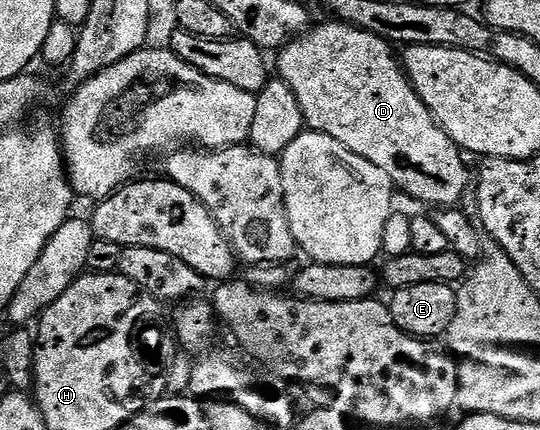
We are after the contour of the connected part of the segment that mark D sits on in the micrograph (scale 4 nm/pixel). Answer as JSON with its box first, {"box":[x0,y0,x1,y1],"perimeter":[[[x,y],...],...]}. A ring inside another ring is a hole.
{"box":[279,22,470,209],"perimeter":[[[331,22],[309,27],[299,36],[279,49],[279,79],[289,84],[298,98],[298,106],[304,115],[304,123],[311,131],[321,132],[334,142],[342,142],[346,150],[354,150],[366,162],[374,162],[412,200],[420,204],[432,204],[433,209],[459,205],[464,191],[470,188],[470,172],[464,165],[465,153],[442,130],[442,126],[430,114],[428,107],[418,98],[408,73],[394,53],[393,45],[361,28],[349,24]]]}

